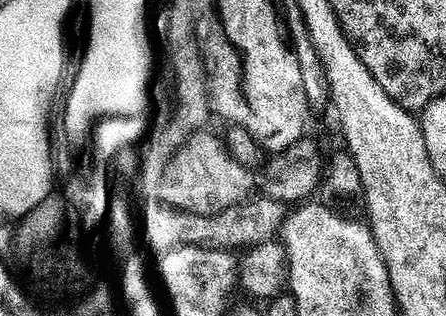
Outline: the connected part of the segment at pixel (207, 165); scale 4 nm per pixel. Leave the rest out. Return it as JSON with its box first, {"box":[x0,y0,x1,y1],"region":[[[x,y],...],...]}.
{"box":[164,129,254,215],"region":[[[202,129],[190,135],[164,170],[167,203],[177,209],[194,211],[198,215],[214,215],[222,208],[244,201],[251,195],[254,180],[251,167],[235,160],[227,143]]]}

